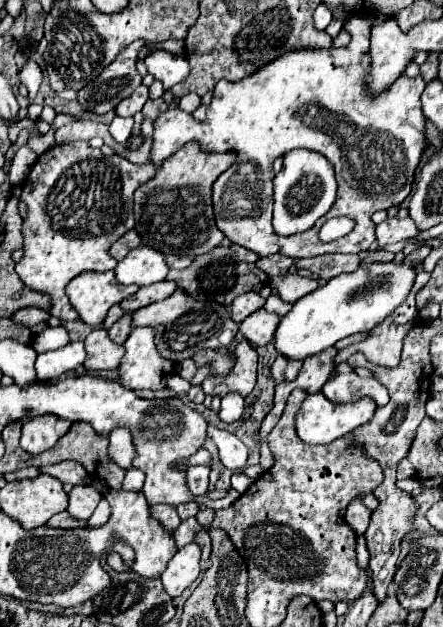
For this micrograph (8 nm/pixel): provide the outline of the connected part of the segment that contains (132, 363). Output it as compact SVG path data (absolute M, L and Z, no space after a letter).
M137 327L123 347L125 355L117 367L119 383L131 391L165 389L167 379L175 375L177 367L155 351L155 331L151 327Z

